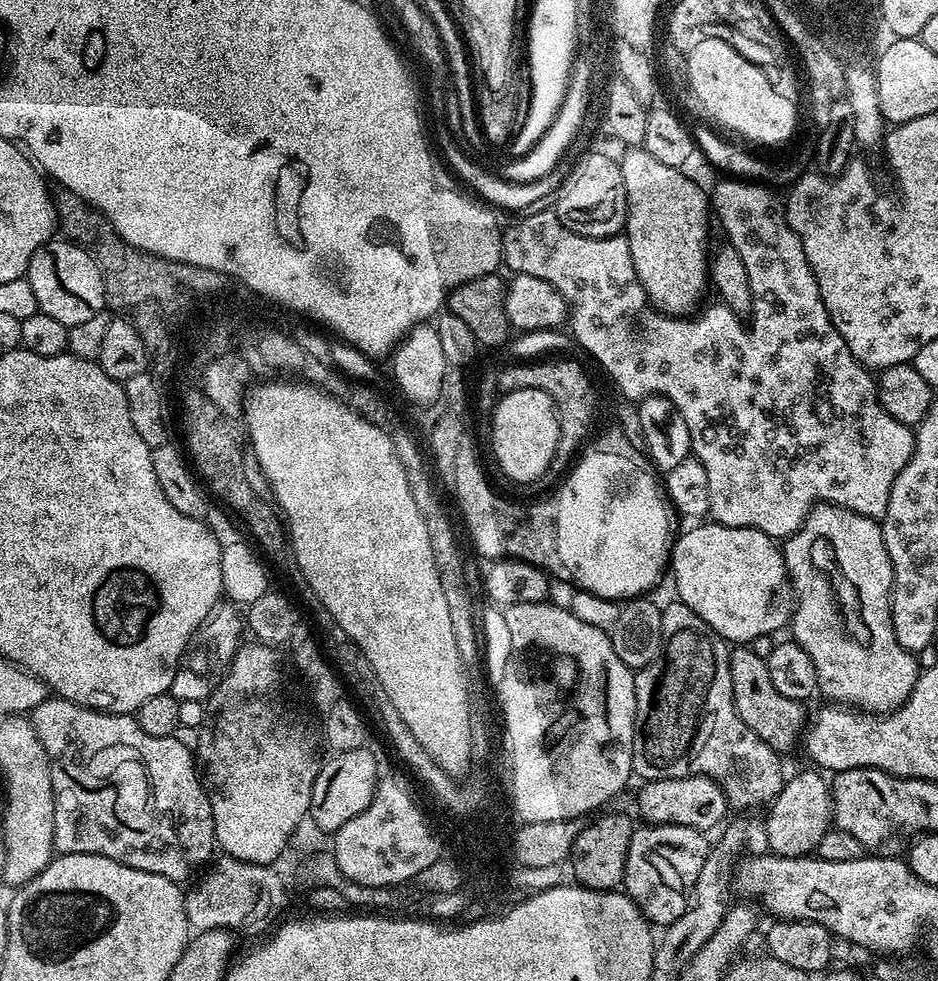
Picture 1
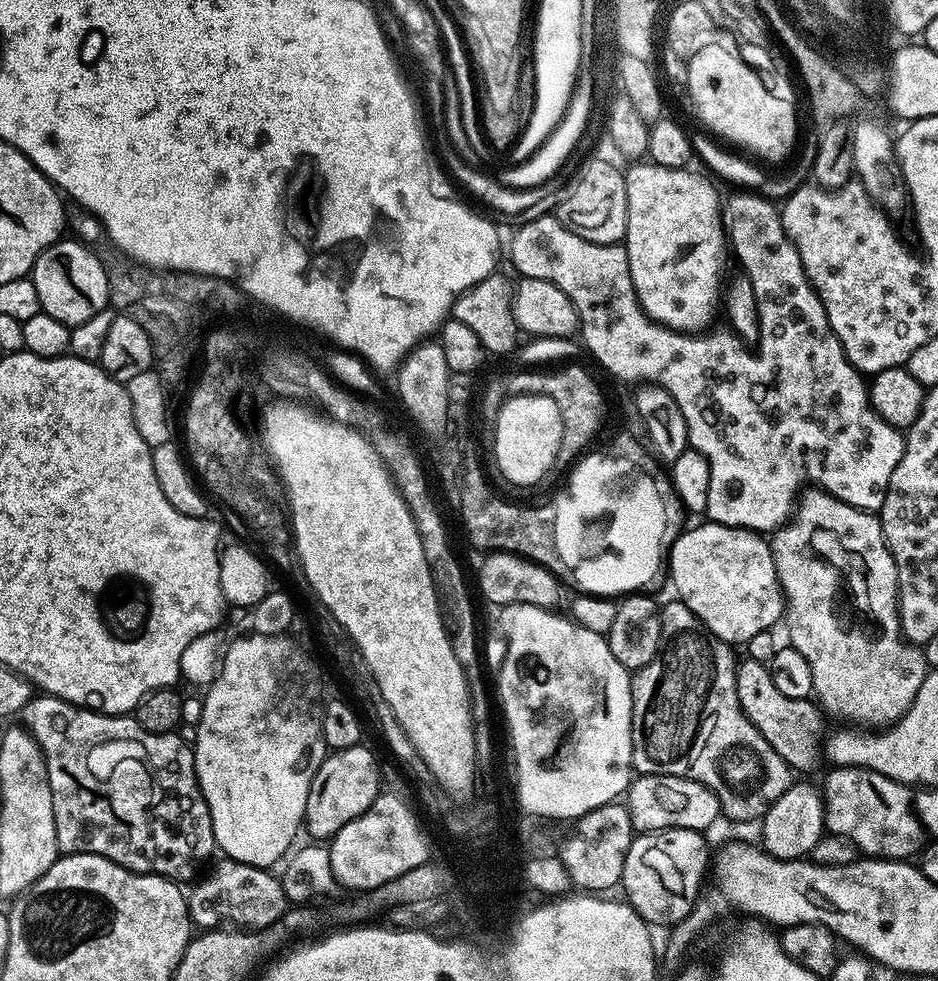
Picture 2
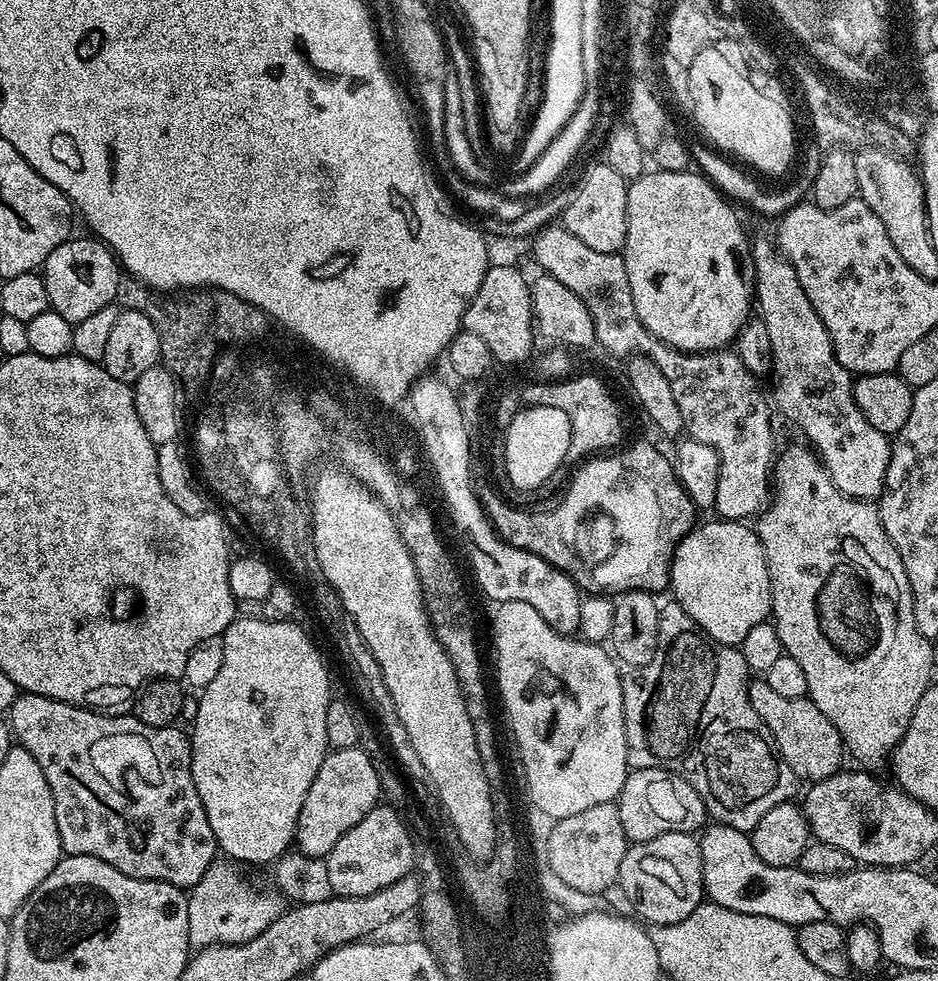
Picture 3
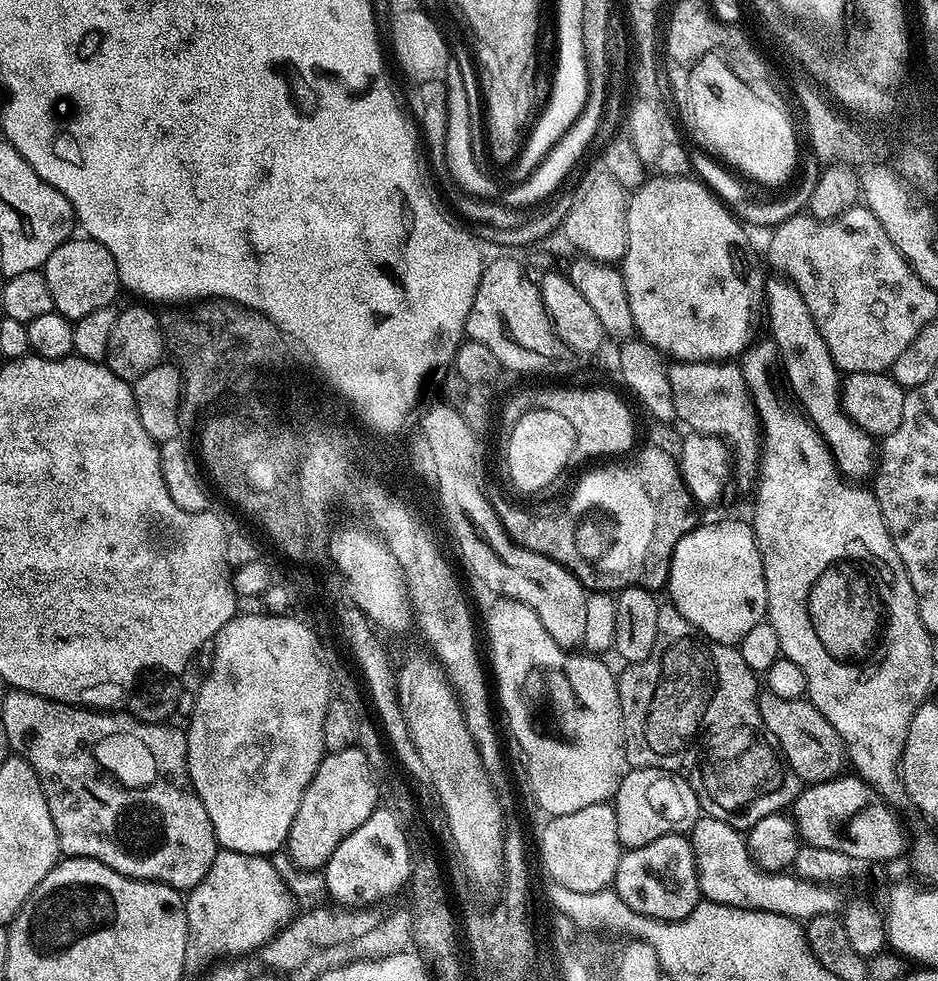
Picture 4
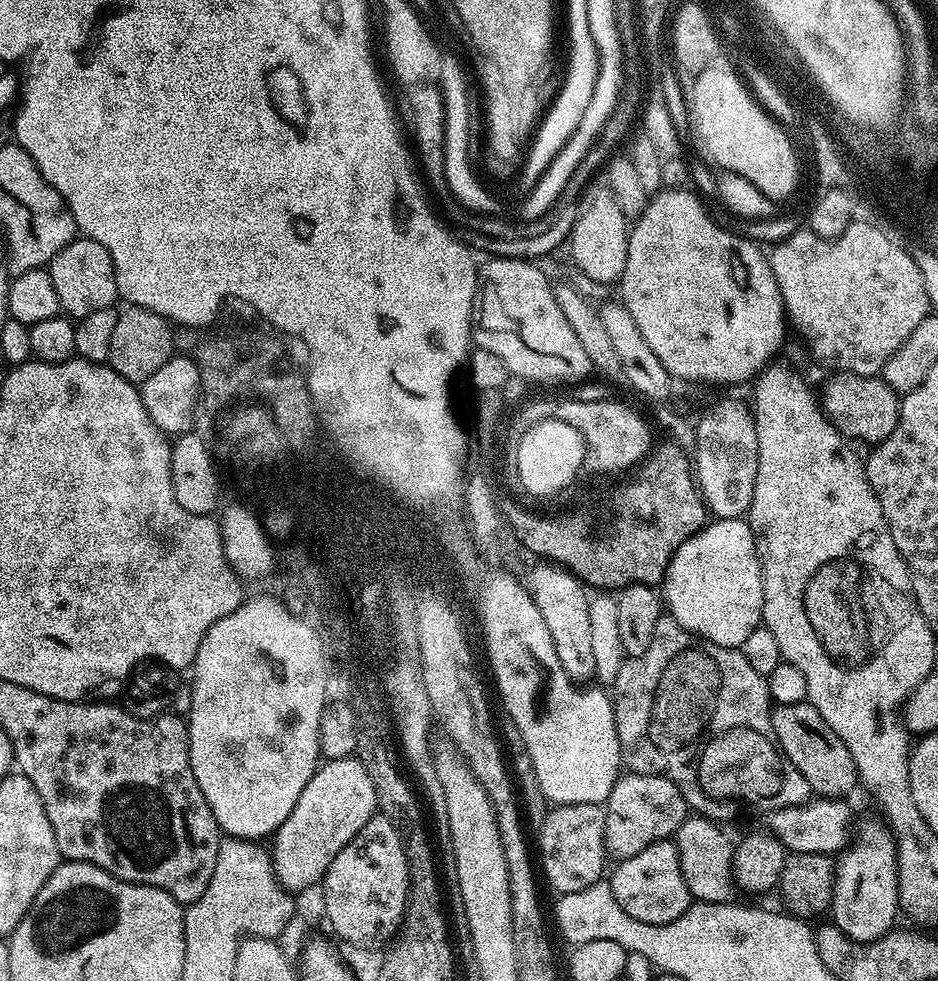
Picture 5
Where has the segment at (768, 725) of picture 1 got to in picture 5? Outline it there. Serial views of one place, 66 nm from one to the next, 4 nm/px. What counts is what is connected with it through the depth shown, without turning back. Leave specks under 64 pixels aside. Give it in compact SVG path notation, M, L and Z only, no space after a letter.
M776 704L772 709L772 725L776 735L776 743L784 759L789 760L806 778L809 789L820 798L844 798L852 787L857 787L854 758L850 758L850 750L846 750L846 742L830 730L826 718L818 714L813 704Z

